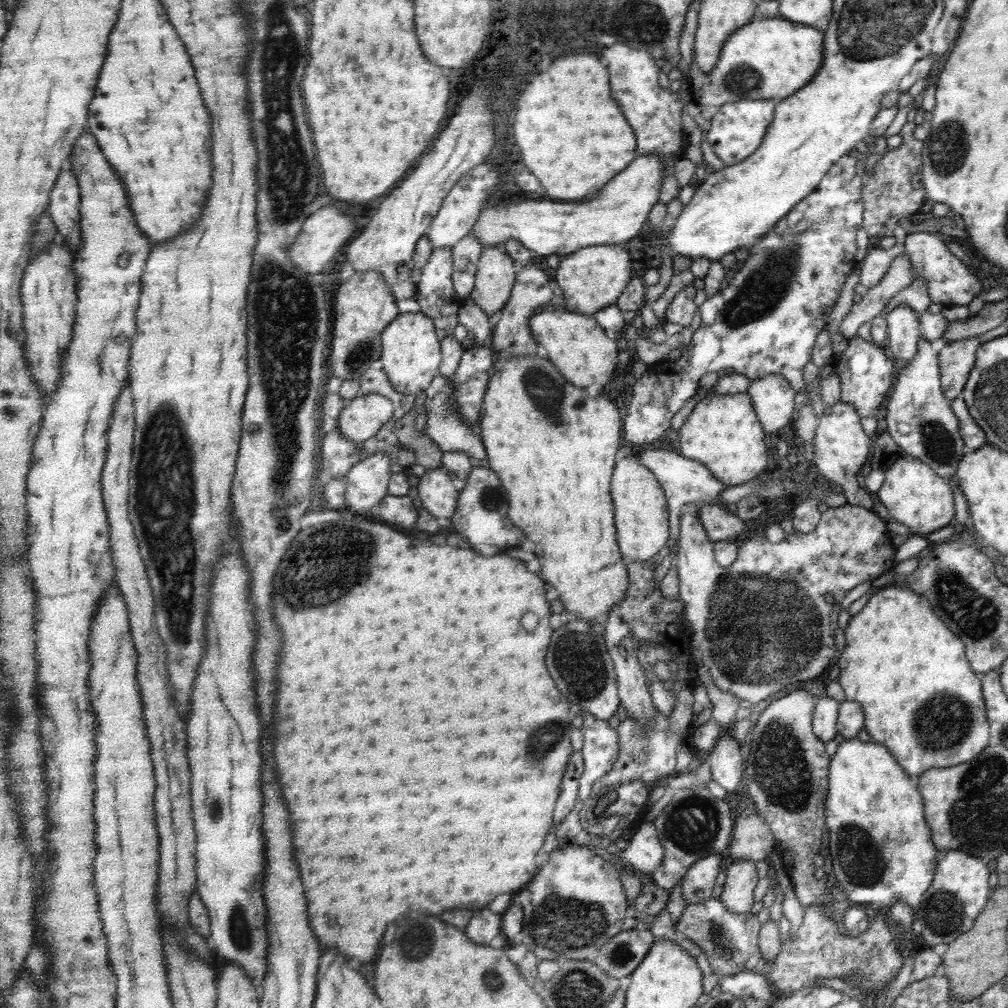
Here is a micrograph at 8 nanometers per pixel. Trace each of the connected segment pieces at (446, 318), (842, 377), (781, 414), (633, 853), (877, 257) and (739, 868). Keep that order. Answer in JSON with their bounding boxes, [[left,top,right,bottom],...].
[[417,248,465,335],[831,334,894,418],[747,374,796,432],[620,821,666,876],[859,230,905,288],[719,859,759,913]]

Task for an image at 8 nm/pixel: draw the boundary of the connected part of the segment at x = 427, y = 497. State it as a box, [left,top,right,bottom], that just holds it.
[419,467,460,518]

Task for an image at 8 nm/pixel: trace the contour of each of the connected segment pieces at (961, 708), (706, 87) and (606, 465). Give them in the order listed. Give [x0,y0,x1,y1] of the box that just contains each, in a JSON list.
[[837,585,990,785],[691,14,824,106],[480,354,631,623]]

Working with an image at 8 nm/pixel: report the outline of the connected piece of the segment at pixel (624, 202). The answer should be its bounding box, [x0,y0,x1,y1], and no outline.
[471,154,667,256]

